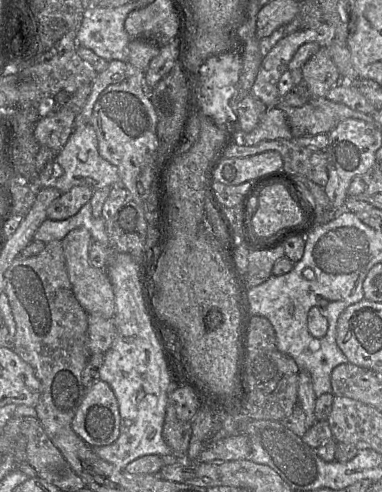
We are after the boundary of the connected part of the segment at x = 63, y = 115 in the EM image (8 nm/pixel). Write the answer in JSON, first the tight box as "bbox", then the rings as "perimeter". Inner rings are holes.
{"bbox":[33,110,76,154],"perimeter":[[[60,110],[39,118],[33,127],[34,138],[41,147],[58,154],[74,130],[76,115],[71,110]]]}

